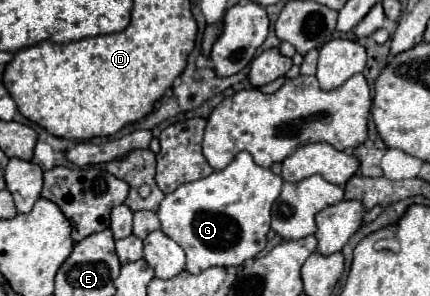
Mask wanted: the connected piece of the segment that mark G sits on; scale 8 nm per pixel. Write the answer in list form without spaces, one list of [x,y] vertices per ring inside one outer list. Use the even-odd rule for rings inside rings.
[[[242,151],[234,161],[212,175],[184,183],[168,193],[158,209],[162,231],[186,253],[186,269],[194,275],[208,267],[242,265],[266,247],[270,209],[282,189],[282,177],[258,167],[250,153]]]

